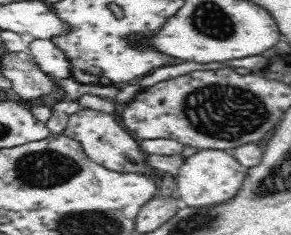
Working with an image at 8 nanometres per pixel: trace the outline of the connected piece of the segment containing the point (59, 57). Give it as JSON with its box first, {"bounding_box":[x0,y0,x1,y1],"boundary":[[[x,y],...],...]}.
{"bounding_box":[28,39,70,79],"boundary":[[[30,39],[28,51],[44,73],[55,79],[64,79],[70,76],[70,62],[52,40]]]}

